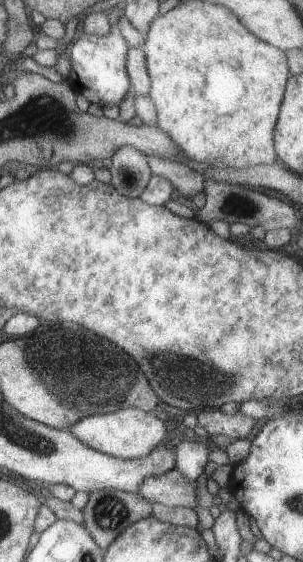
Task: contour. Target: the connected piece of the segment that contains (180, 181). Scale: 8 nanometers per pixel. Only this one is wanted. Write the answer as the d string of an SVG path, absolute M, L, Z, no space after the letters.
M147 156L146 161L153 175L166 178L175 190L187 198L191 198L203 188L202 174L190 169L185 163L152 156Z

